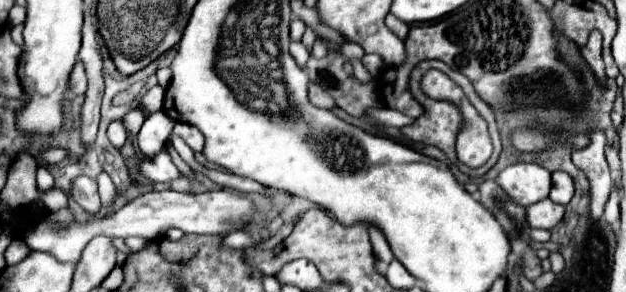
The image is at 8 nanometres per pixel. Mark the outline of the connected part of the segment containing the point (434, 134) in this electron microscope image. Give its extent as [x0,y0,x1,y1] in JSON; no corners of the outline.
[401,71,461,165]

